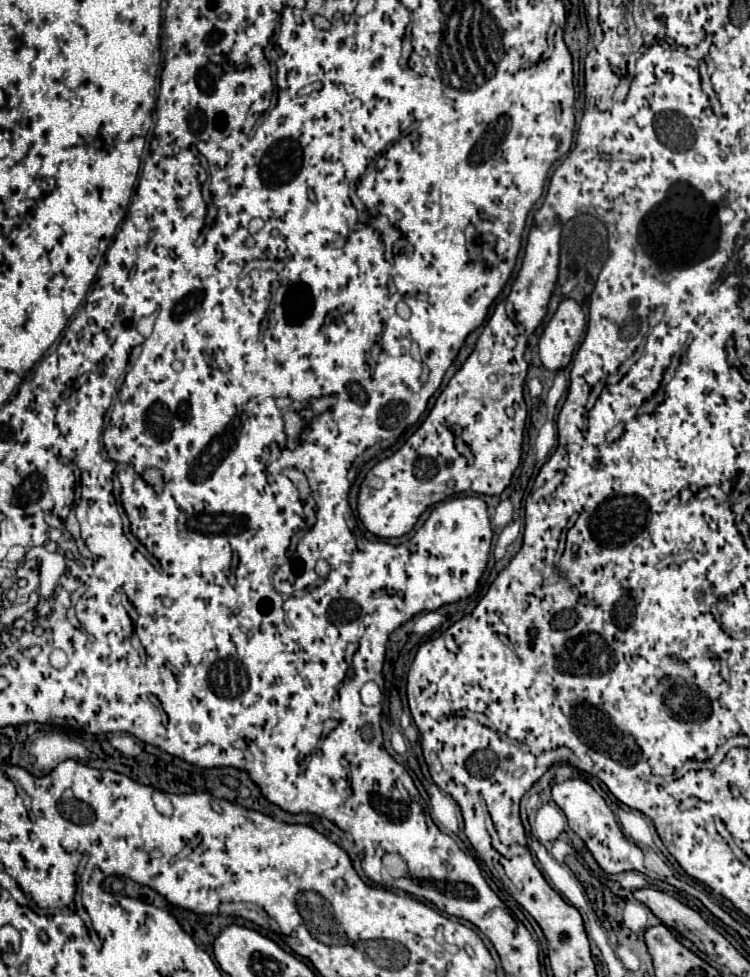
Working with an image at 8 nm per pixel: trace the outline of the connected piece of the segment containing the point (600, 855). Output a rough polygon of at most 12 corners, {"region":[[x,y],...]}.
{"region":[[586,780],[552,788],[568,826],[604,872],[648,874],[642,850],[622,834]]}

